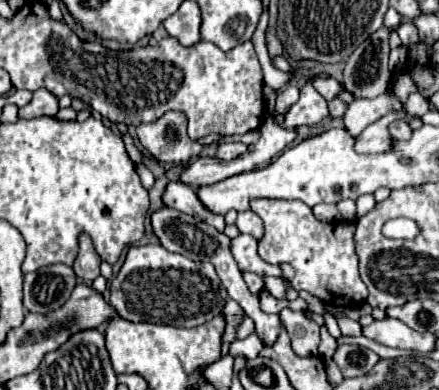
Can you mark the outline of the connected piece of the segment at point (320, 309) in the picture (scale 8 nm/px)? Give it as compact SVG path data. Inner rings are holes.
M299 291L299 297L308 304L308 310L322 315L325 312L324 303L307 291Z

